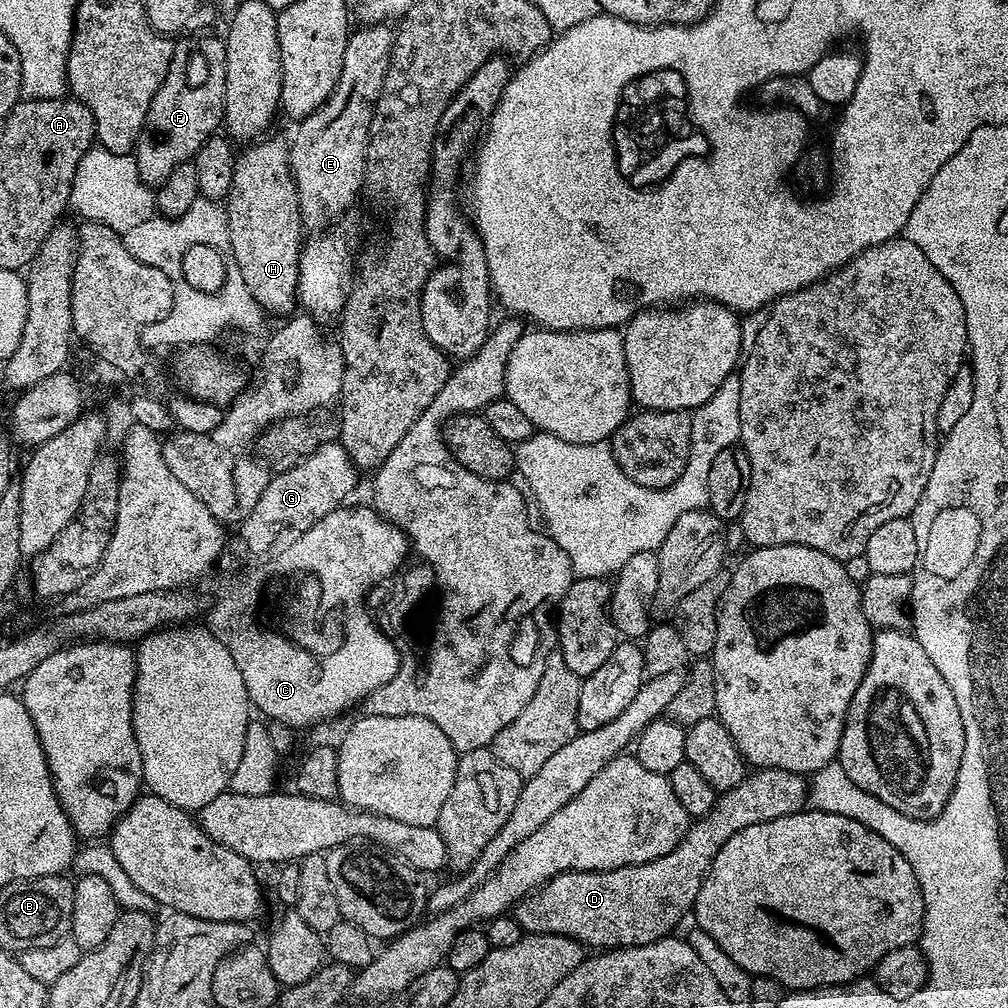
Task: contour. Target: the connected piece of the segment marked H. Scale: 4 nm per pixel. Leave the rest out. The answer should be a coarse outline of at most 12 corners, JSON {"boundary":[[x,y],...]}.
{"boundary":[[289,141],[236,156],[231,263],[269,317],[297,311],[305,243]]}

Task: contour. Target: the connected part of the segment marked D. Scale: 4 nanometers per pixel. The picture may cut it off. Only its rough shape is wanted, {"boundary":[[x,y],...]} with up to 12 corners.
{"boundary":[[799,772],[719,793],[662,858],[563,872],[515,905],[525,933],[592,950],[663,940],[718,850],[805,811]]}

